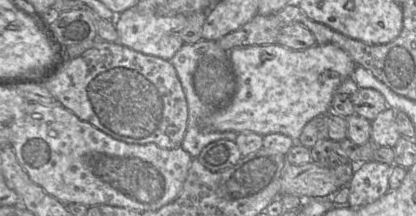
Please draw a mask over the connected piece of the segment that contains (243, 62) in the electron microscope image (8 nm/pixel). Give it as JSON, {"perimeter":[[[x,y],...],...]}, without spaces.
{"perimeter":[[[277,43],[235,47],[229,56],[236,74],[236,91],[229,102],[202,121],[204,131],[251,131],[262,136],[281,133],[298,143],[304,126],[313,118],[329,111],[333,93],[340,83],[352,77],[356,64],[340,47],[334,44],[315,44],[303,50],[291,50]]]}

